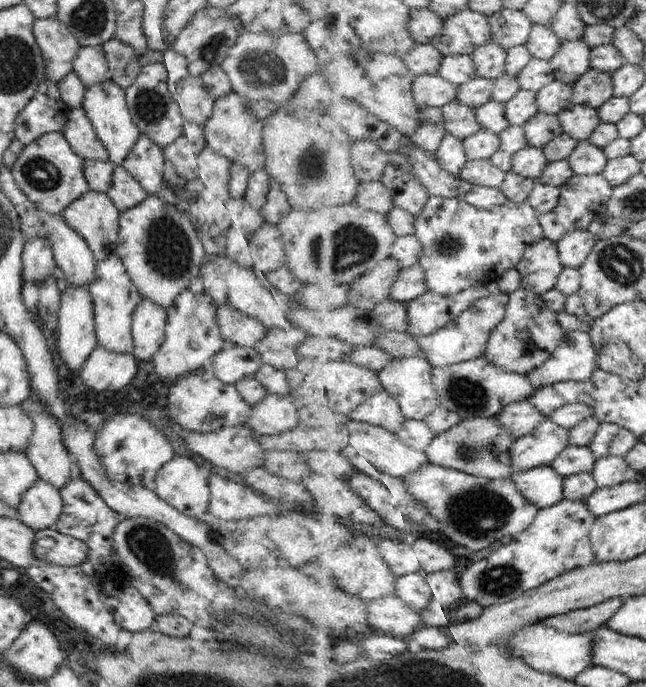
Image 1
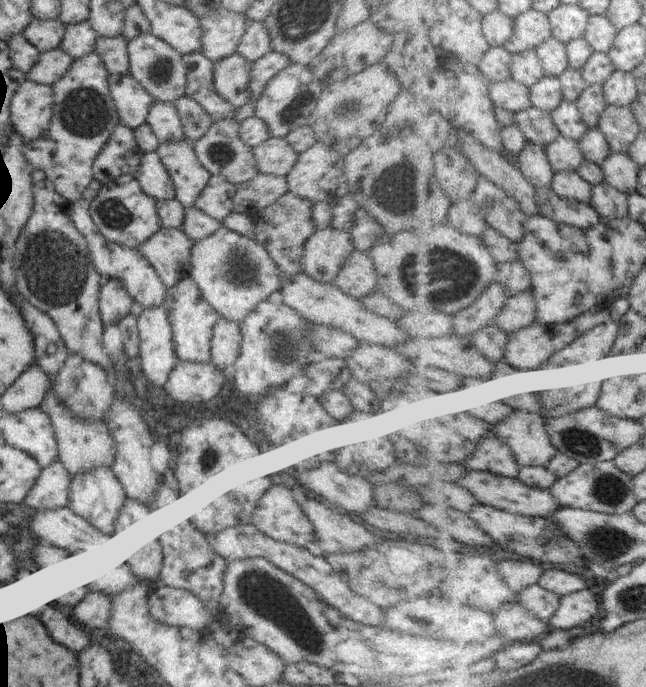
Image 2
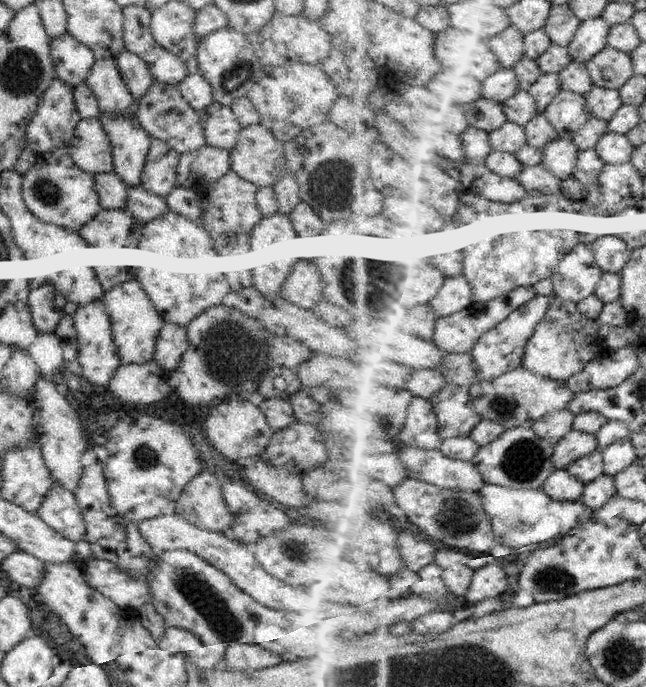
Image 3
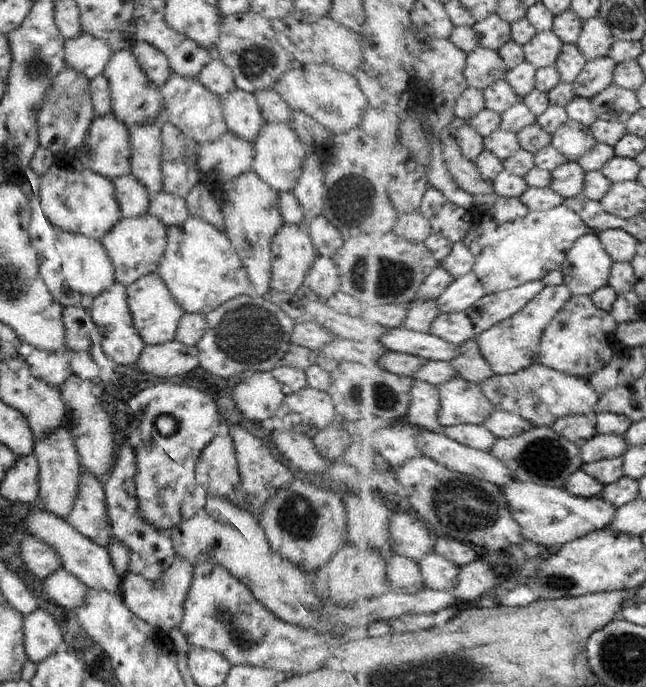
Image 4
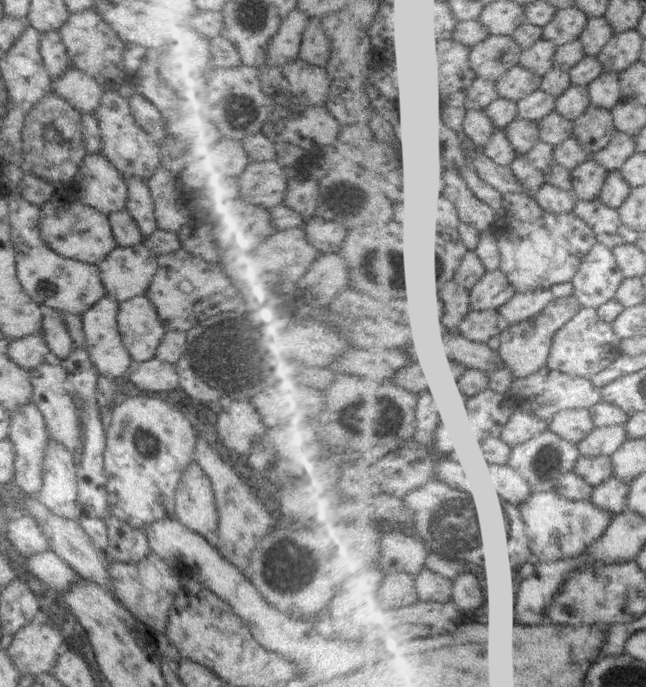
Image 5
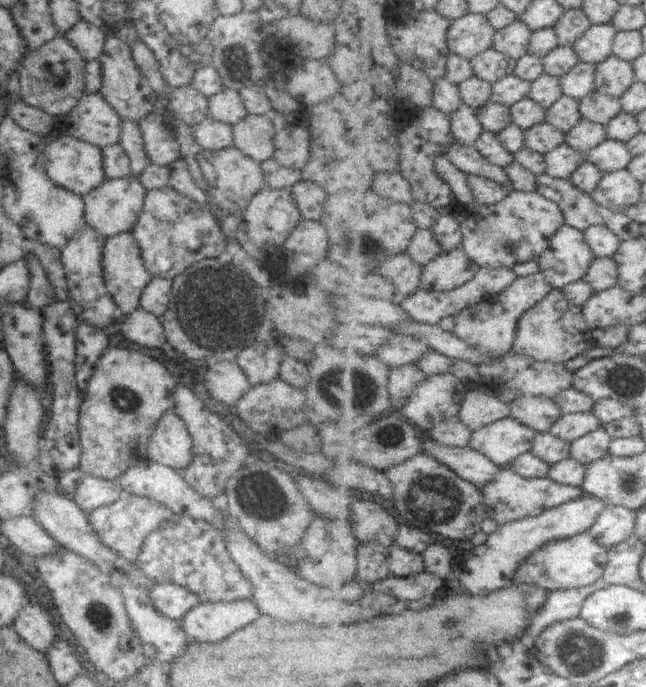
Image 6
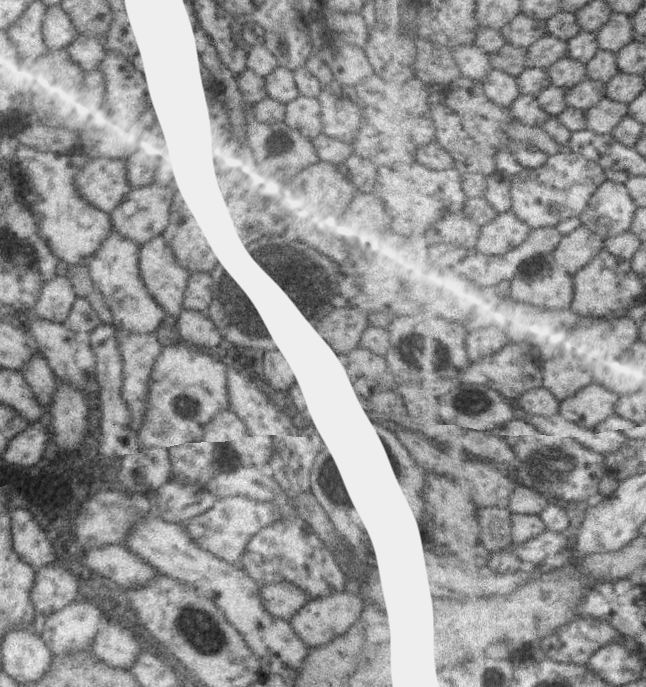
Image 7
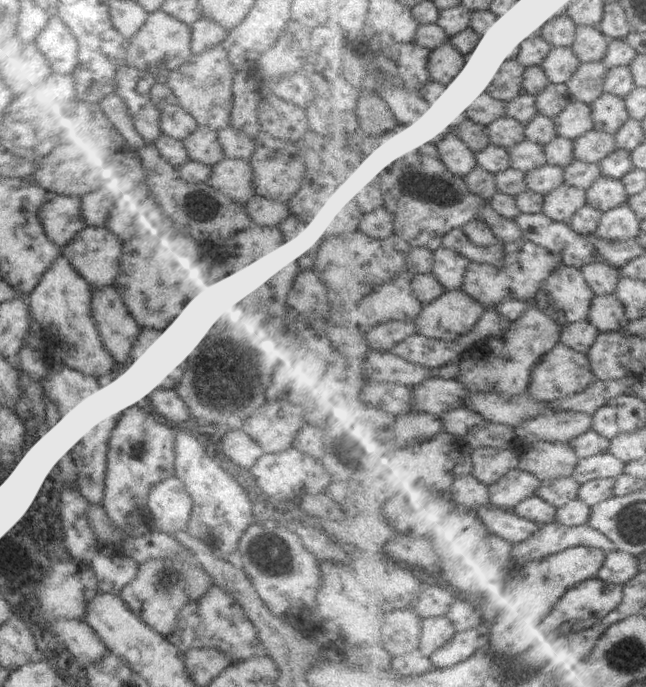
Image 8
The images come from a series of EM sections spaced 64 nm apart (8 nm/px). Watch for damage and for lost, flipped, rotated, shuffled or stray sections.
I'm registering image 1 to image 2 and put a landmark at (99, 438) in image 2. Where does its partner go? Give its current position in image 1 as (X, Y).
(9, 413)

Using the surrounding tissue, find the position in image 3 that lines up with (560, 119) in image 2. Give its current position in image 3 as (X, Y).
(508, 108)

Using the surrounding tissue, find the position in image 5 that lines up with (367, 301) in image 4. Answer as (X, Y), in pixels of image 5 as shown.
(380, 297)

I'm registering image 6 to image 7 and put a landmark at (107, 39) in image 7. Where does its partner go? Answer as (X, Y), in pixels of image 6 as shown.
(110, 30)

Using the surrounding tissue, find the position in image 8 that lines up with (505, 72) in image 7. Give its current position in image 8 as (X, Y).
(462, 147)

